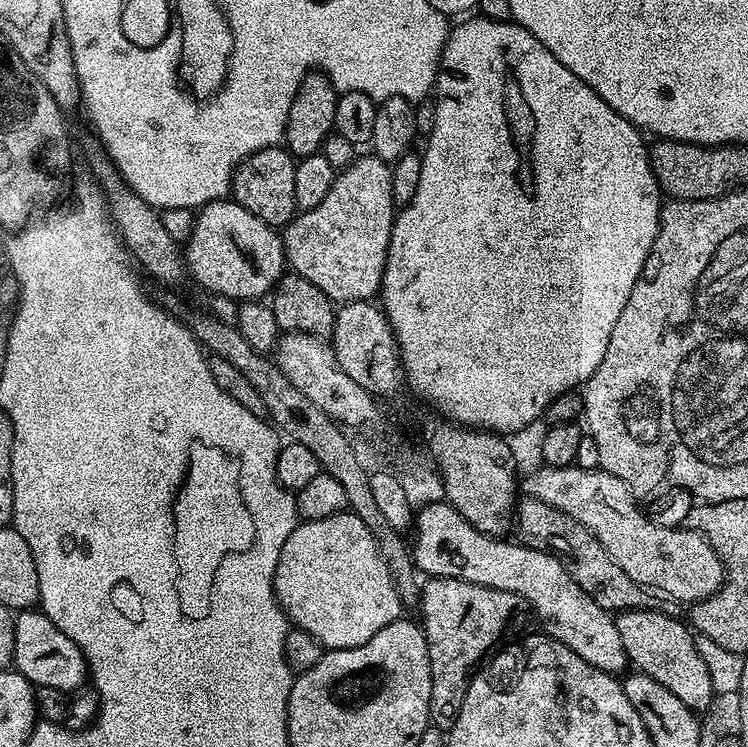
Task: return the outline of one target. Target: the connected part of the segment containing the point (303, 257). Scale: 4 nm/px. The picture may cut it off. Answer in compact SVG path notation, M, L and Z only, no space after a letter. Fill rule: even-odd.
M374 154L357 155L352 163L337 171L334 178L334 186L330 186L330 194L326 194L326 198L322 198L322 202L318 202L318 206L313 208L305 208L299 214L292 217L290 223L283 225L282 239L284 242L284 258L287 267L291 271L297 272L302 278L306 278L306 282L314 282L314 286L318 286L318 290L322 290L322 294L326 294L328 299L337 305L349 304L350 302L358 302L359 300L372 300L380 291L380 283L382 282L382 274L384 273L384 263L386 262L386 254L390 246L390 234L392 233L392 222L394 219L394 205L392 203L392 170L387 160L380 160Z

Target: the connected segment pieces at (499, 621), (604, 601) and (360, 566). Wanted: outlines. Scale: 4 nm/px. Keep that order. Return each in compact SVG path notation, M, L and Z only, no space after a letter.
M433 576L424 581L418 611L428 643L432 671L428 719L431 727L447 730L454 726L464 696L472 684L472 677L482 661L505 643L504 635L512 636L519 628L527 626L530 609L527 602L513 592L494 590L465 580Z
M524 496L514 509L514 532L520 535L517 536L519 543L558 558L558 562L566 566L570 578L574 578L574 582L578 582L578 586L582 586L582 590L586 590L586 594L590 594L590 598L594 598L594 602L607 612L619 614L633 612L635 608L656 610L661 607L659 595L634 582L634 578L630 578L630 574L610 558L598 538L594 538L586 526L574 522L574 518L562 514L562 510L546 506L546 502L538 502L538 498L533 496Z
M350 510L297 523L290 538L286 538L286 546L282 546L272 585L284 615L295 627L313 636L324 650L362 646L370 642L378 630L390 626L390 622L402 616L400 597L396 595L386 562L382 562L382 554L378 554L374 534L370 534L370 530L366 530L366 522Z

